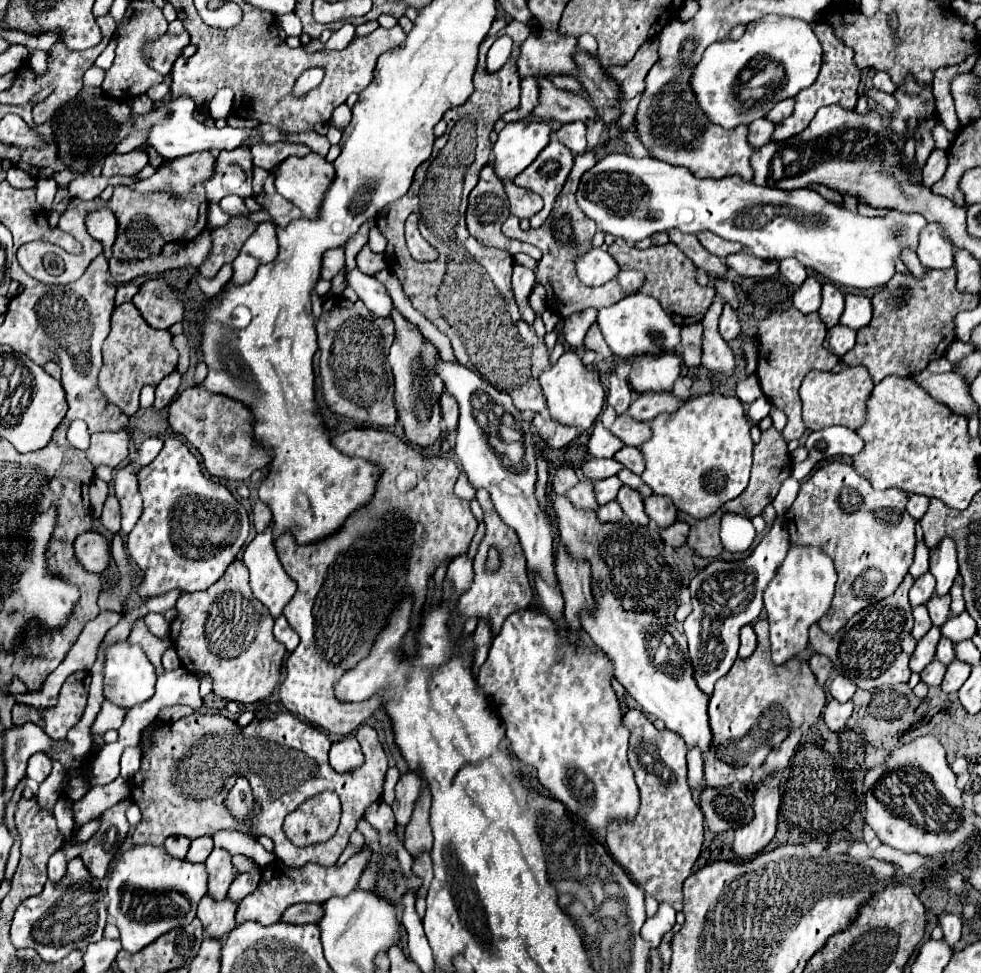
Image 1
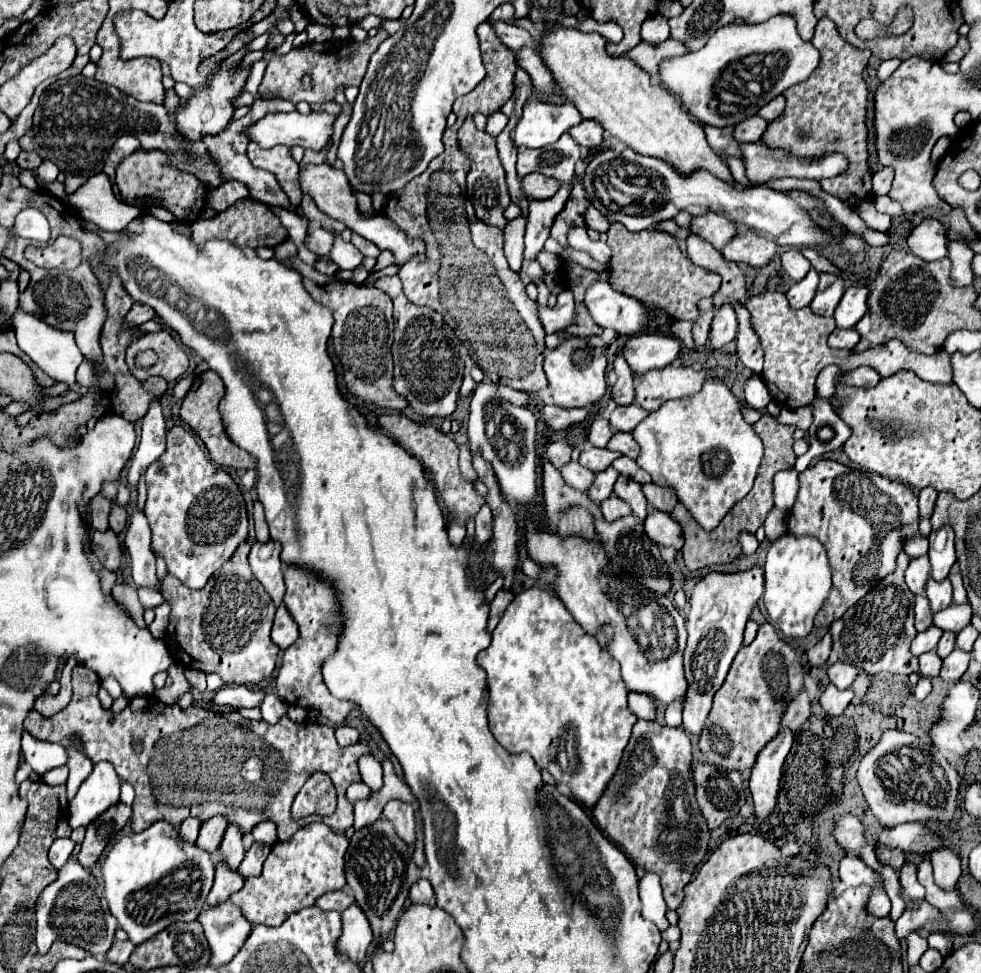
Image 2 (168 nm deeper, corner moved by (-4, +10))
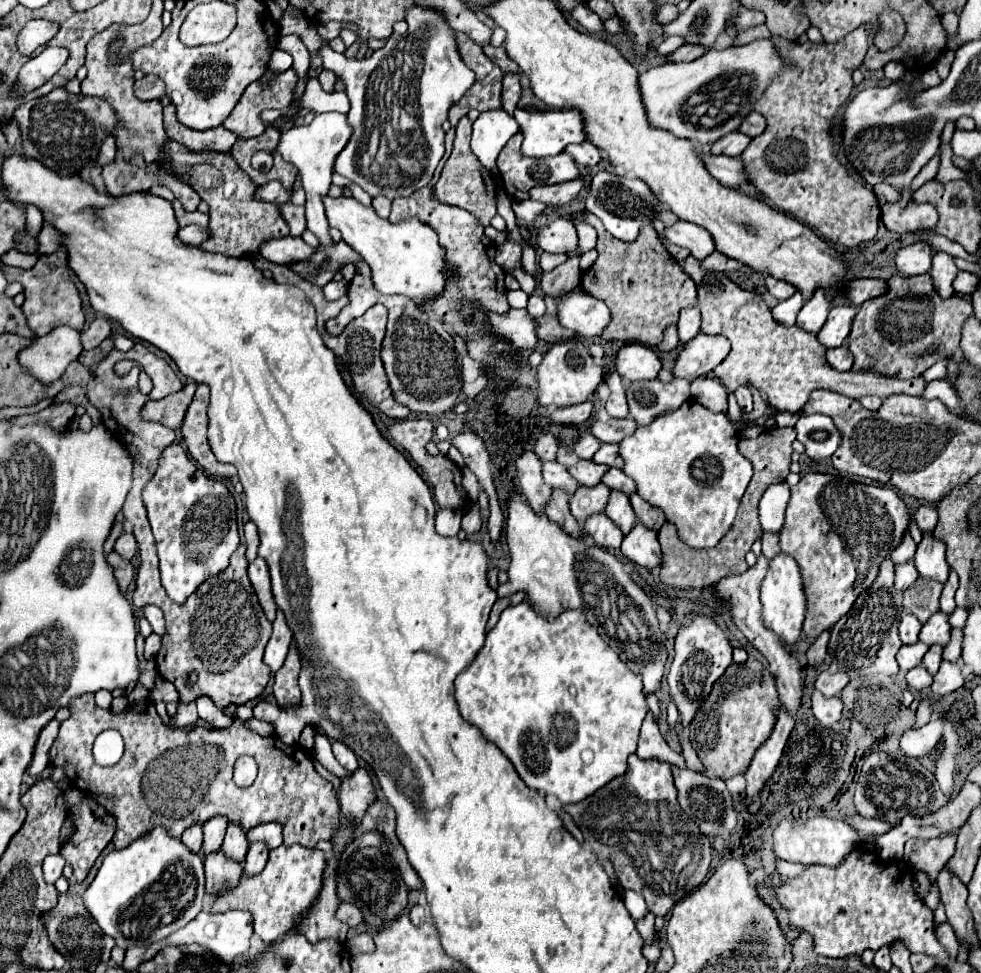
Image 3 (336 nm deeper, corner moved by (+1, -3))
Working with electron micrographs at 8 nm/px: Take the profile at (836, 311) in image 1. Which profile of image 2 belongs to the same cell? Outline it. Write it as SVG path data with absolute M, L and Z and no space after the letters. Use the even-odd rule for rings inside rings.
M819 274L819 286L809 308L819 316L833 316L835 306L839 304L845 292L845 282L833 274Z

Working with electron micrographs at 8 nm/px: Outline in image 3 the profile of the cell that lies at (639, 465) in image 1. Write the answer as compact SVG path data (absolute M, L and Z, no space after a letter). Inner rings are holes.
M602 445L592 461L594 463L604 463L608 467L618 467L618 469L624 467L624 459L618 453L618 445Z

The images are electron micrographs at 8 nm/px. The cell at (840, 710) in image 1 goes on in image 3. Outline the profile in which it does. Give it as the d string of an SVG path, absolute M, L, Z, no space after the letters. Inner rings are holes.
M814 691L814 695L812 695L812 711L814 711L814 717L824 727L832 727L842 715L842 701L840 701L840 697L830 697L828 699L820 691Z

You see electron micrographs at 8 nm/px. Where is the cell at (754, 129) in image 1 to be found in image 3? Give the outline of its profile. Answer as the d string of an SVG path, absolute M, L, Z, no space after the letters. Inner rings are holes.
M736 131L736 133L728 133L724 135L724 139L716 141L712 145L712 155L730 155L730 157L738 157L746 147L748 143L752 141L752 137Z

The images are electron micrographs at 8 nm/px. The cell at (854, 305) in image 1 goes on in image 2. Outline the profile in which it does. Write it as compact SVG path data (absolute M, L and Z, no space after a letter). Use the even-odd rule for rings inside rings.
M857 284L847 286L835 310L837 328L853 328L863 318L863 314L867 312L867 296L869 296L867 286L857 286Z

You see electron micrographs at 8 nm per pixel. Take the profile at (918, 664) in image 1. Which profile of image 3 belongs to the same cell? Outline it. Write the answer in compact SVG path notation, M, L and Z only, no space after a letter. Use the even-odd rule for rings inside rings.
M924 643L904 645L904 647L898 651L898 655L896 655L900 669L902 669L902 671L910 671L912 667L920 665L922 659L924 659L924 655L926 655L926 651L928 651L928 645L924 645Z

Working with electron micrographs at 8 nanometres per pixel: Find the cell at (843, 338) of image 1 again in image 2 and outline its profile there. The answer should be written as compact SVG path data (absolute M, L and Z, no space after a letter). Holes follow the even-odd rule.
M847 328L847 330L833 330L829 336L829 346L831 348L845 348L845 350L853 350L855 344L859 342L859 334L855 328Z

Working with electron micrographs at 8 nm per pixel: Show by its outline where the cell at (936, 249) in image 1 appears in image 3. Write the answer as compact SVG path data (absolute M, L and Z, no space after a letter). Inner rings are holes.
M918 241L914 245L902 247L896 253L896 267L902 275L924 275L932 267L932 249L928 243Z

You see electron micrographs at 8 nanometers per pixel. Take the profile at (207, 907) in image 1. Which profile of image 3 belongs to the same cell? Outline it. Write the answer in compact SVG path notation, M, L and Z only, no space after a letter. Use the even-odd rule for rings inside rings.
M222 851L206 855L204 869L206 869L206 893L212 897L220 897L224 891L238 887L242 877L242 867L236 861L226 859Z

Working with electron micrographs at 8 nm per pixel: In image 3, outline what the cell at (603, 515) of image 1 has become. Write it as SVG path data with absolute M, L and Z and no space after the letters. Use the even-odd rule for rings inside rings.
M604 513L588 517L584 523L584 533L592 535L596 545L606 549L620 549L620 543L624 539L620 527L616 527L616 523L612 523L612 519L608 519L608 515Z

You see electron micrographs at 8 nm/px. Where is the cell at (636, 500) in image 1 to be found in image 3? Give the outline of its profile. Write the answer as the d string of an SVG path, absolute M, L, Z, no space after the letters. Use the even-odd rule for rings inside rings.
M620 491L610 493L610 501L604 513L624 531L624 535L628 535L628 531L632 531L632 527L636 525L636 513L632 511L630 499Z

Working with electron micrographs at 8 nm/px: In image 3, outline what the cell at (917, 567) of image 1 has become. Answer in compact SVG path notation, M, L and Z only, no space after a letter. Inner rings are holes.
M906 533L904 539L902 539L902 543L892 551L892 561L894 561L894 565L912 561L914 559L914 553L916 553L916 543L912 541L910 533Z

